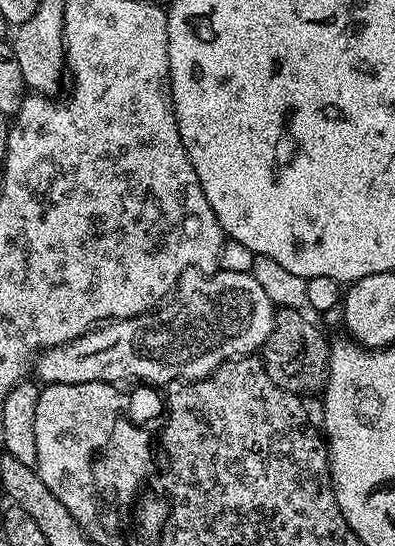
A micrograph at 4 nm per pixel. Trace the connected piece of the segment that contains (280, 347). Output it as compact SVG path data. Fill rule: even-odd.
M280 307L275 313L275 325L269 334L269 338L263 343L261 359L269 378L281 386L281 390L294 392L296 394L315 394L326 385L327 367L329 366L329 354L331 345L328 337L323 337L323 332L310 320L310 315L302 316L304 313L297 308Z

